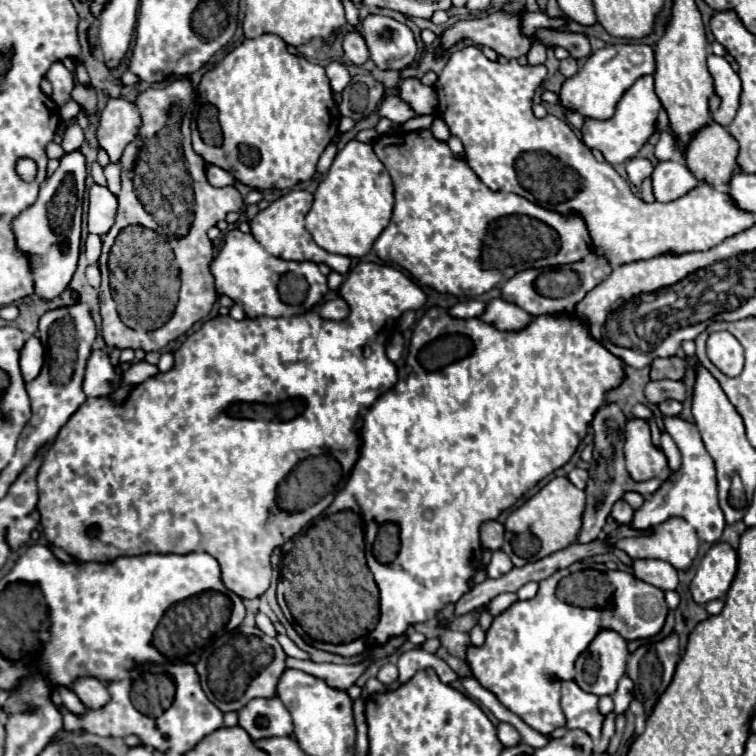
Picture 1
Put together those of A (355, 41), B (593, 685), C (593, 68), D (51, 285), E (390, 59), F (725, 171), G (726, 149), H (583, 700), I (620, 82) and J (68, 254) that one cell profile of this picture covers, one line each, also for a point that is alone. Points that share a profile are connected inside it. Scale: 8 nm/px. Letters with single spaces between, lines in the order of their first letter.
A
B
C I
D J
E
F G
H

